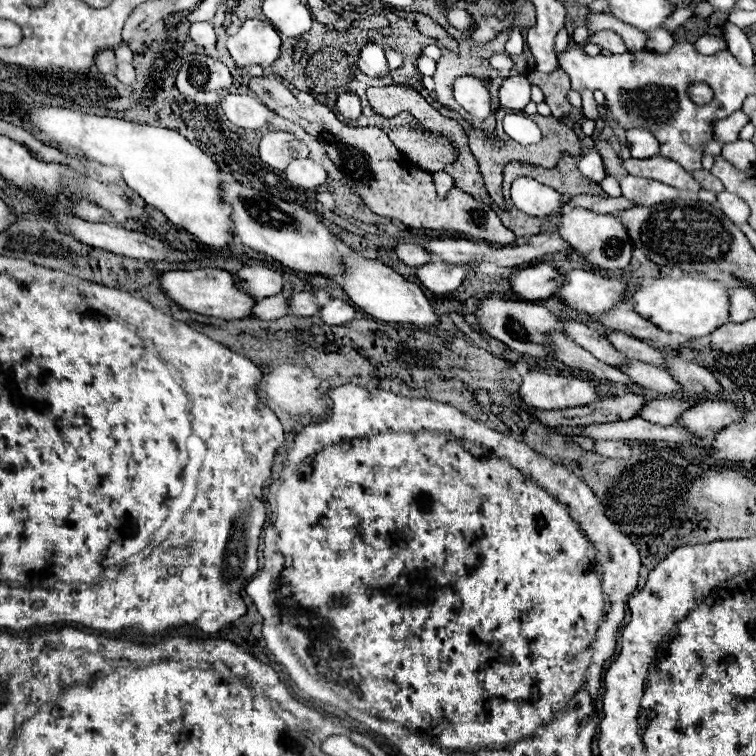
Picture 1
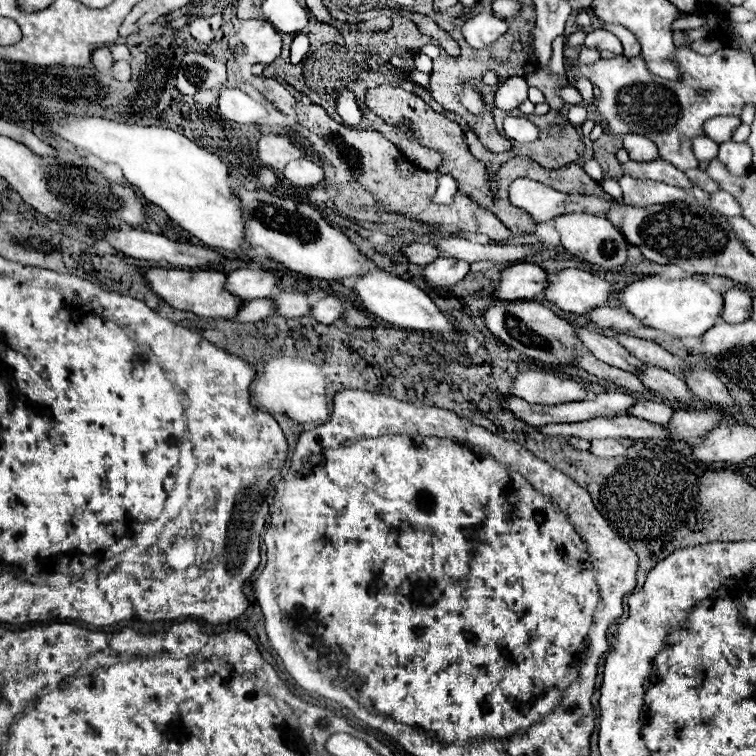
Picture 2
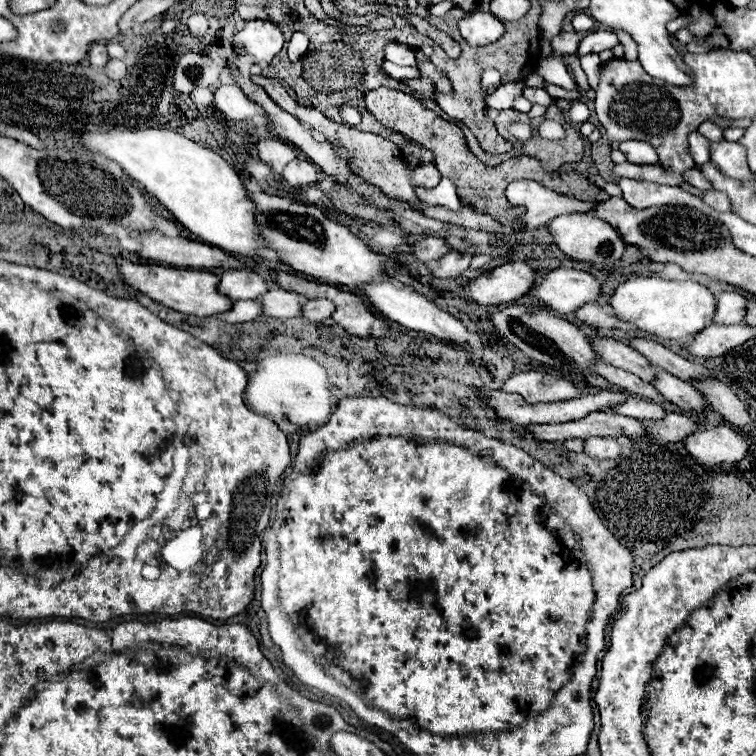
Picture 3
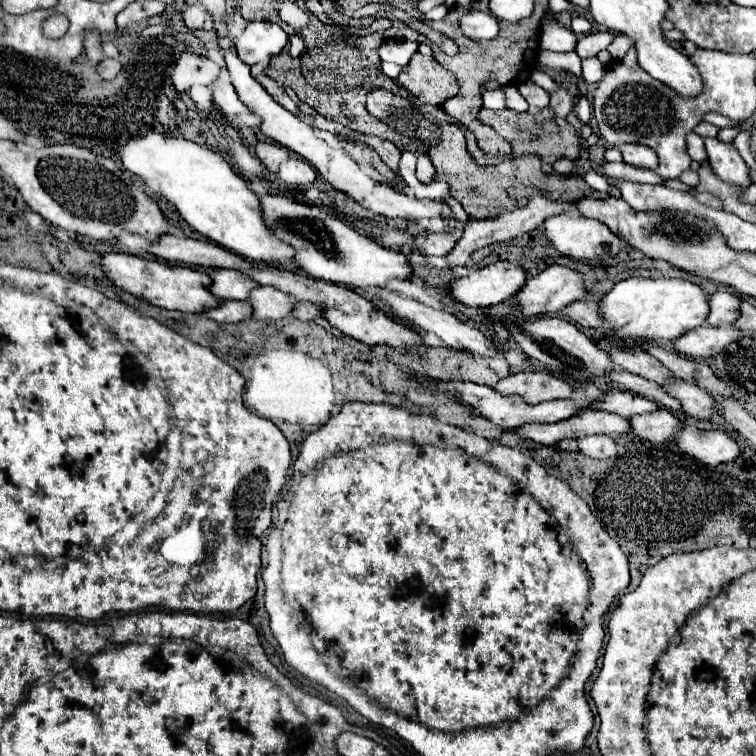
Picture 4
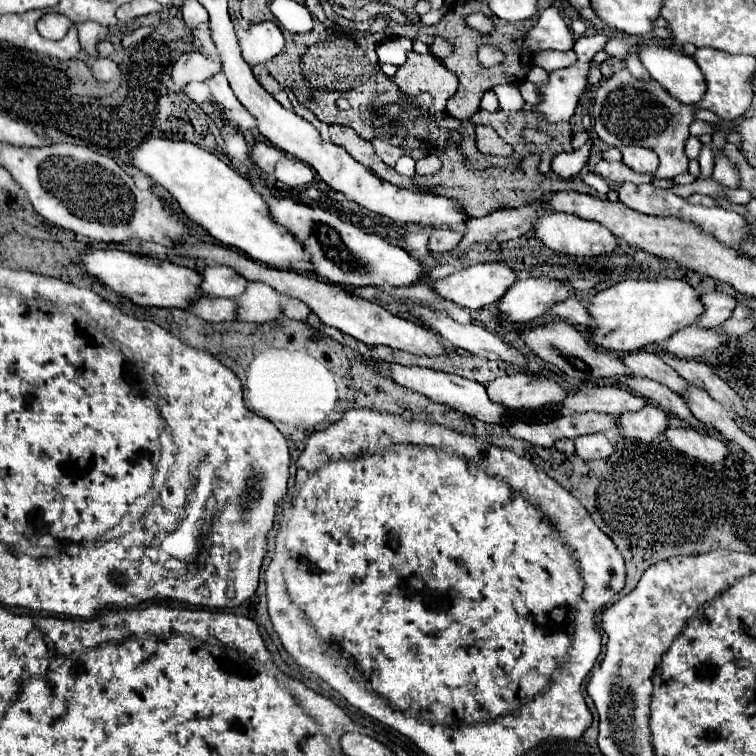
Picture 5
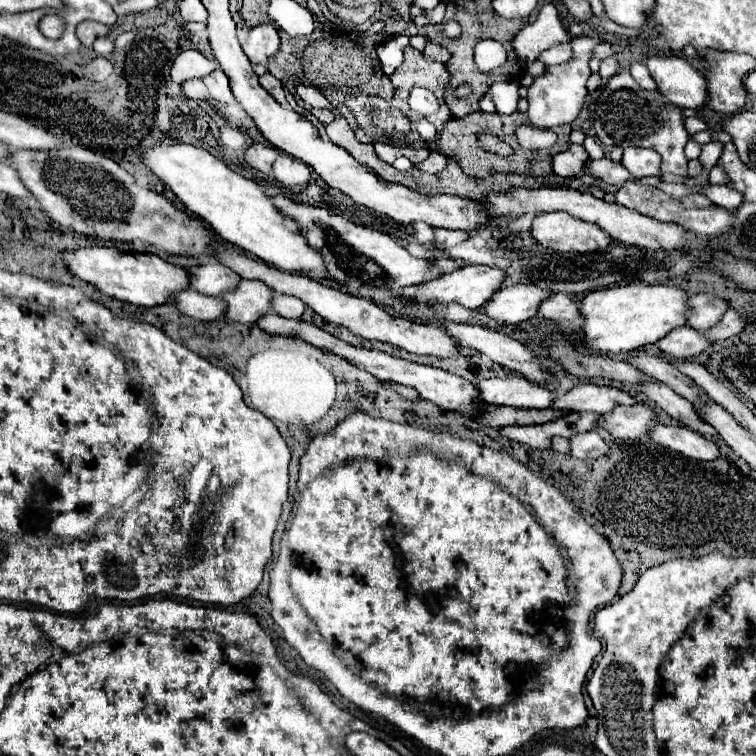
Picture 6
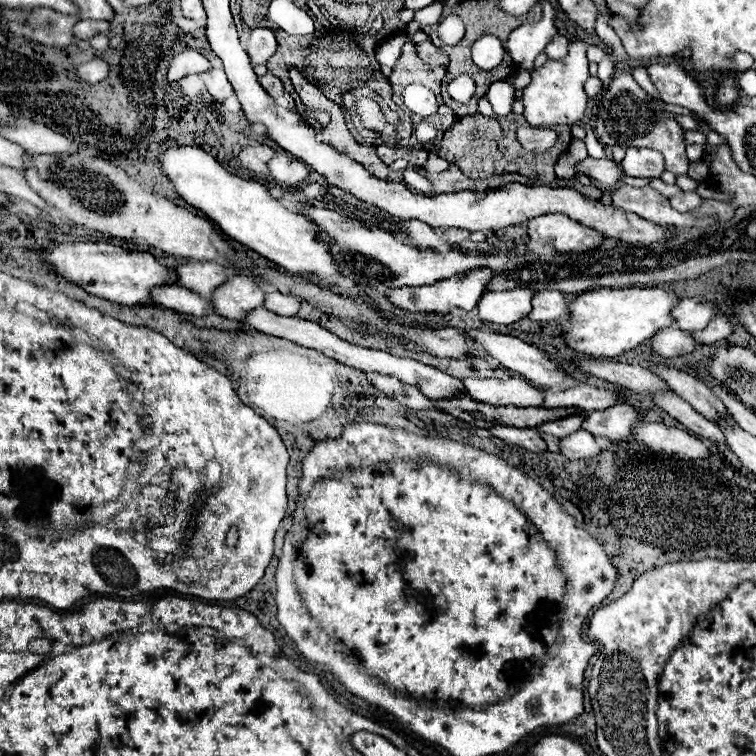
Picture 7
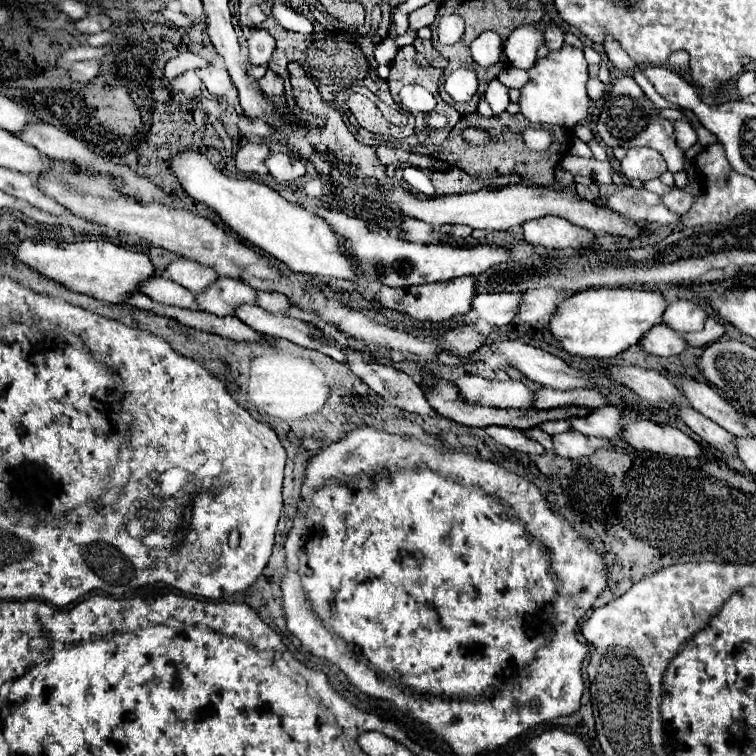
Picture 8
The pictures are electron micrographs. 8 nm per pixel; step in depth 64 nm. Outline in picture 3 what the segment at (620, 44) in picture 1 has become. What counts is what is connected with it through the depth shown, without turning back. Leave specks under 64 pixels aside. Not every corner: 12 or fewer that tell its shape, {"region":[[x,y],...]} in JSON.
{"region":[[610,30],[582,38],[578,56],[616,48],[618,36]]}

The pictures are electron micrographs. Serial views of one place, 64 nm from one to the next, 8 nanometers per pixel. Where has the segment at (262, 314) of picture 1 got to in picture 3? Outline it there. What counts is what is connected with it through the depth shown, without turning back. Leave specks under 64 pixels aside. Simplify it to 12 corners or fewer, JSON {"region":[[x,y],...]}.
{"region":[[238,300],[220,320],[242,322],[262,316],[260,300]]}

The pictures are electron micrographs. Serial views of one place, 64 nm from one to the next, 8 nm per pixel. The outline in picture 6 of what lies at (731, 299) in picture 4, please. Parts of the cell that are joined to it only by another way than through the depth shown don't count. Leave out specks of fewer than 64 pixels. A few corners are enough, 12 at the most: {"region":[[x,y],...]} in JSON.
{"region":[[712,294],[690,298],[686,324],[706,330],[730,304]]}

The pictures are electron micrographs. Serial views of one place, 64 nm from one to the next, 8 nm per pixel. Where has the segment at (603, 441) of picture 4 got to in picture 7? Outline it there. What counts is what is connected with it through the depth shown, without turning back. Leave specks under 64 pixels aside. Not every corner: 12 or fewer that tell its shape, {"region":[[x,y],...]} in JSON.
{"region":[[586,430],[560,440],[570,460],[598,456],[602,448]]}

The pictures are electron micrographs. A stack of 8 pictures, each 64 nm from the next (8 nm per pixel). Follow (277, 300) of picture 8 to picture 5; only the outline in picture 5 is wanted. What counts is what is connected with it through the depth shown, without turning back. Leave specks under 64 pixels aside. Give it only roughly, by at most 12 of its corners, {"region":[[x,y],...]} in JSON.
{"region":[[282,296],[284,316],[306,320],[312,312],[304,302]]}

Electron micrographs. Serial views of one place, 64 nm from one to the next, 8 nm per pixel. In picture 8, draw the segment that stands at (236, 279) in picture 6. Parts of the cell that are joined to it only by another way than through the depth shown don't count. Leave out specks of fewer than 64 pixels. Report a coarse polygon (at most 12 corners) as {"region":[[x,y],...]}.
{"region":[[186,258],[164,270],[168,280],[194,294],[204,292],[218,272]]}

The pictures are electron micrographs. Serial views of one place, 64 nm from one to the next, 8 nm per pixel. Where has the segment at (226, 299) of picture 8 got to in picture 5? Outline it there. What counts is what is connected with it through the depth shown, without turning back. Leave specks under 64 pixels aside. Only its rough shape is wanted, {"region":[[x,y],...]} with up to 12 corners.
{"region":[[250,282],[238,320],[270,322],[282,314],[280,292]]}

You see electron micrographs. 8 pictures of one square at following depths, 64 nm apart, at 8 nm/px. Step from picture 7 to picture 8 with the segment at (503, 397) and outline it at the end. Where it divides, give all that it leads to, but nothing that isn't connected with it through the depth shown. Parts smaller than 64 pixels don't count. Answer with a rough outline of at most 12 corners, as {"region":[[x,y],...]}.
{"region":[[462,376],[470,404],[526,408],[534,392],[518,380]]}

